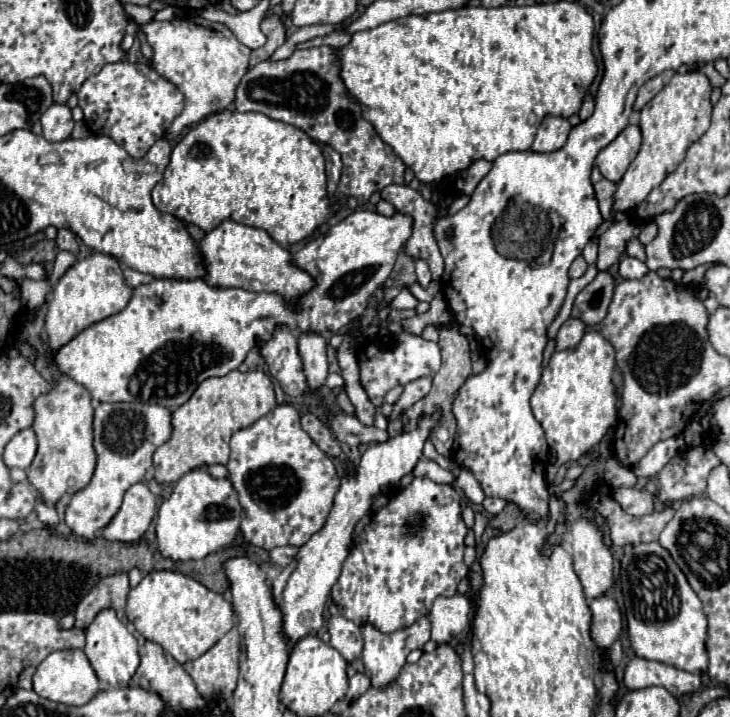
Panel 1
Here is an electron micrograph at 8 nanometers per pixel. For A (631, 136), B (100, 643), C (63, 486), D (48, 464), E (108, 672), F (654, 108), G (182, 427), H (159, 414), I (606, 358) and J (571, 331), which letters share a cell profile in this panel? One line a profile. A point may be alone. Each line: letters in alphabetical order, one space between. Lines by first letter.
A
B E
C D
F
G
H
I
J

